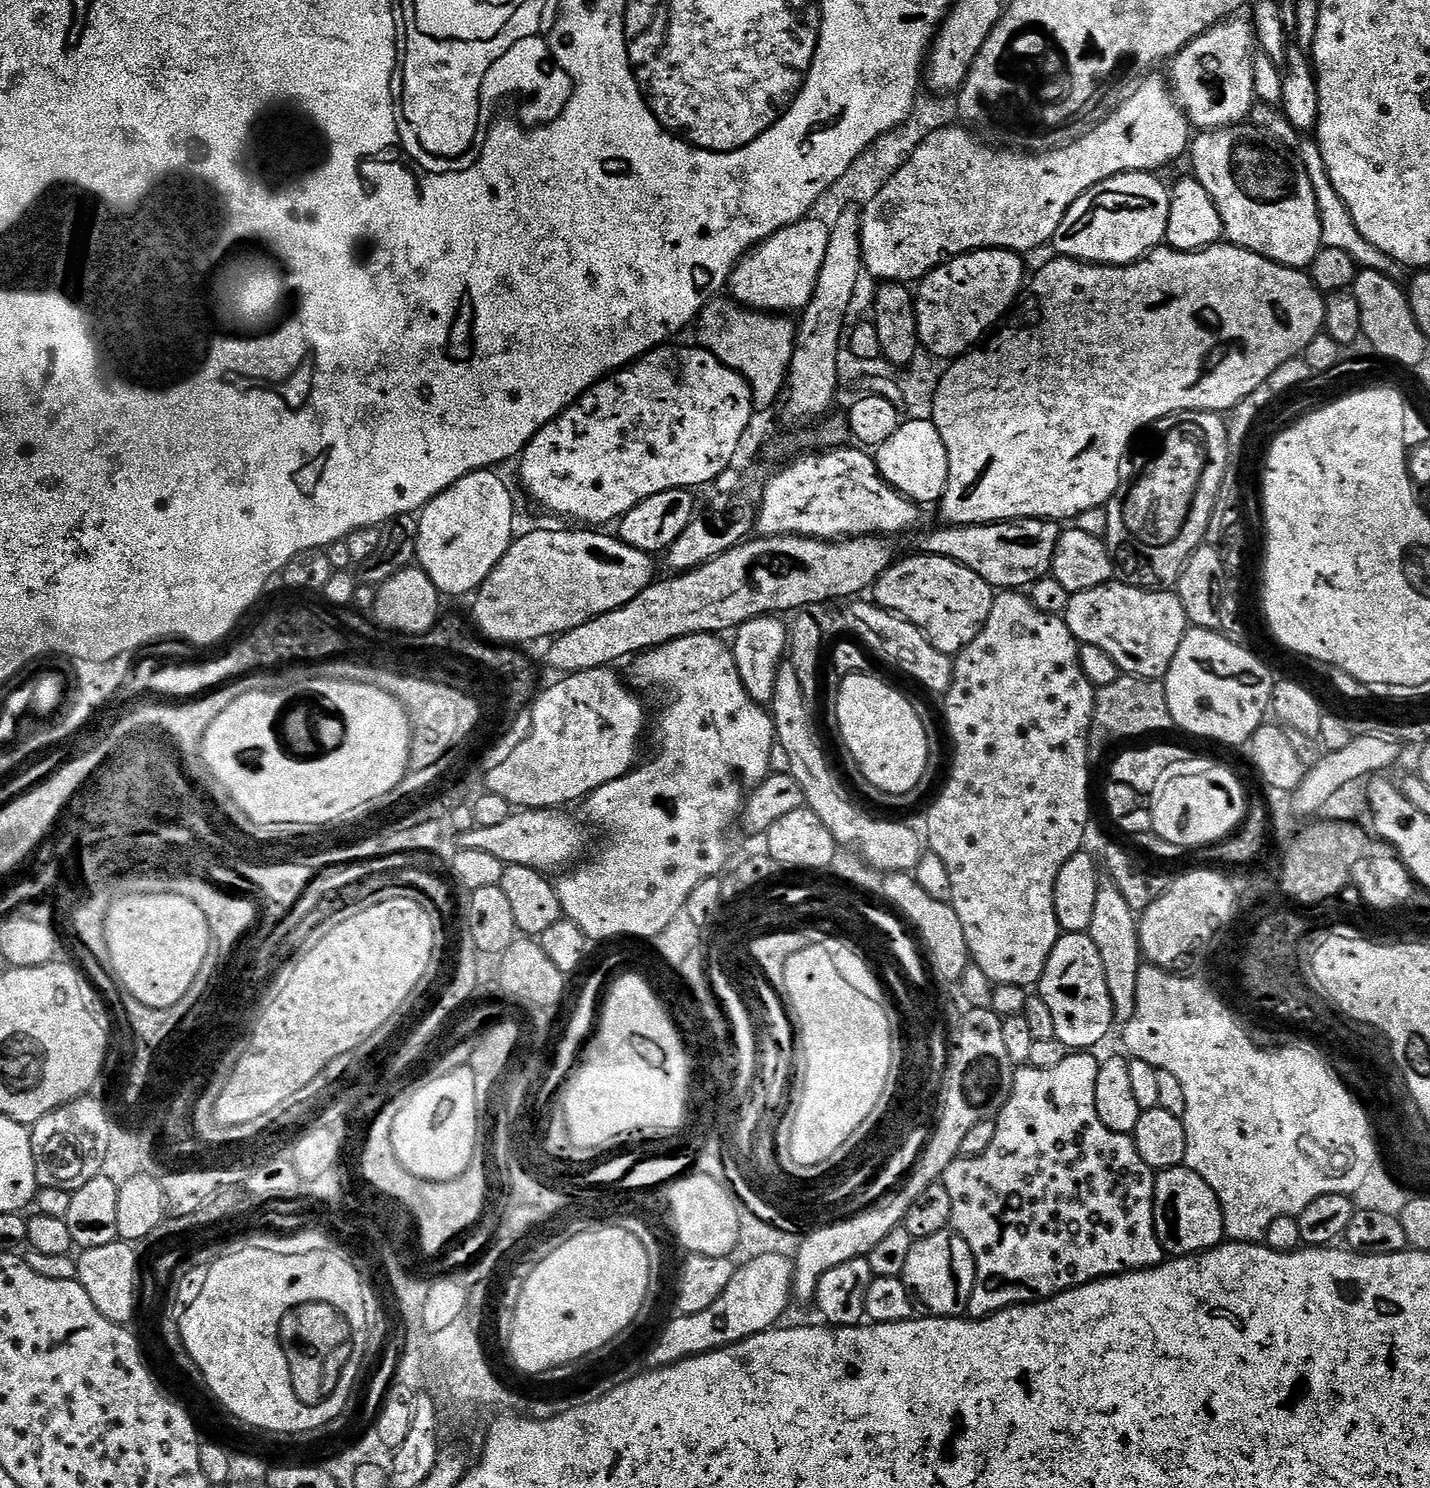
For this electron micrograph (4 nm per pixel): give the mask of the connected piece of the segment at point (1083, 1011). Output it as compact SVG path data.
M1065 932L1061 935L1060 941L1054 946L1054 950L1050 954L1050 958L1046 962L1046 970L1042 974L1038 985L1038 994L1046 1002L1046 1006L1050 1006L1050 1015L1054 1017L1054 1030L1056 1031L1056 1039L1064 1043L1070 1050L1092 1050L1095 1044L1100 1044L1108 1036L1108 1031L1114 1028L1112 1019L1112 1003L1110 1002L1110 990L1106 990L1106 970L1102 970L1102 958L1098 954L1098 946L1094 946L1091 936L1082 932Z

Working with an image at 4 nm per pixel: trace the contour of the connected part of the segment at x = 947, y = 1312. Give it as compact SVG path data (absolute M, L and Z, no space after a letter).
M945 1230L930 1234L921 1240L913 1240L902 1279L913 1301L927 1315L963 1317L967 1313L970 1294L976 1281L974 1254L956 1232Z

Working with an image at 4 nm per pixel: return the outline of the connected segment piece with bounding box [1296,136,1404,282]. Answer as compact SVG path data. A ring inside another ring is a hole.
M1306 136L1301 139L1296 150L1300 161L1304 164L1304 169L1310 175L1311 185L1314 186L1315 200L1318 202L1319 222L1322 224L1323 245L1327 248L1345 250L1346 253L1350 254L1352 260L1363 269L1374 269L1375 272L1381 272L1383 276L1390 277L1391 280L1401 281L1401 276L1404 274L1403 267L1396 260L1390 258L1388 254L1383 254L1382 250L1378 250L1376 246L1366 242L1362 238L1362 234L1359 233L1349 208L1342 202L1341 195L1334 189L1334 184L1330 181L1320 145L1316 143L1315 139Z

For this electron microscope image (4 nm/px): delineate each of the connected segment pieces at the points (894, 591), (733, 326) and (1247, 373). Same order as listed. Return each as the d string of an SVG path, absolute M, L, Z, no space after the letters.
M919 554L893 563L874 585L875 603L903 616L926 634L926 638L947 656L955 657L986 626L994 599L994 590L974 570L950 558Z
M731 298L709 300L700 311L699 347L713 352L726 366L743 376L752 391L753 409L777 407L796 345L797 325L788 320L791 319L787 315L745 308Z
M1221 242L1219 244L1211 244L1209 248L1200 248L1196 252L1179 252L1177 248L1161 246L1156 248L1148 255L1136 260L1132 264L1088 264L1085 260L1072 260L1069 256L1053 255L1052 260L1048 260L1036 272L1036 277L1031 277L1030 288L1032 284L1032 292L1040 299L1040 321L1033 328L1020 328L1017 332L1012 332L1009 336L993 335L983 346L977 346L970 352L965 352L963 356L957 356L947 365L948 368L935 381L933 416L931 422L938 430L938 434L942 434L942 446L946 446L946 458L948 459L948 481L946 482L946 490L942 494L942 498L938 501L938 509L940 508L940 516L945 525L963 526L965 524L998 524L1001 520L1050 520L1053 522L1075 521L1078 514L1082 514L1082 510L1094 510L1102 508L1111 500L1112 495L1120 489L1122 483L1122 475L1120 476L1120 467L1124 464L1124 455L1130 452L1134 441L1148 425L1160 420L1163 416L1169 416L1175 412L1218 412L1227 414L1231 408L1238 406L1238 402L1242 402L1242 398L1246 398L1250 394L1254 394L1254 390L1265 387L1269 383L1271 375L1288 359L1299 357L1303 353L1306 346L1310 346L1310 342L1314 337L1321 335L1324 327L1324 306L1326 303L1325 293L1321 292L1307 271L1299 268L1287 268L1285 264L1274 262L1270 258L1266 258L1262 254L1254 254L1250 250L1240 248L1236 244Z

